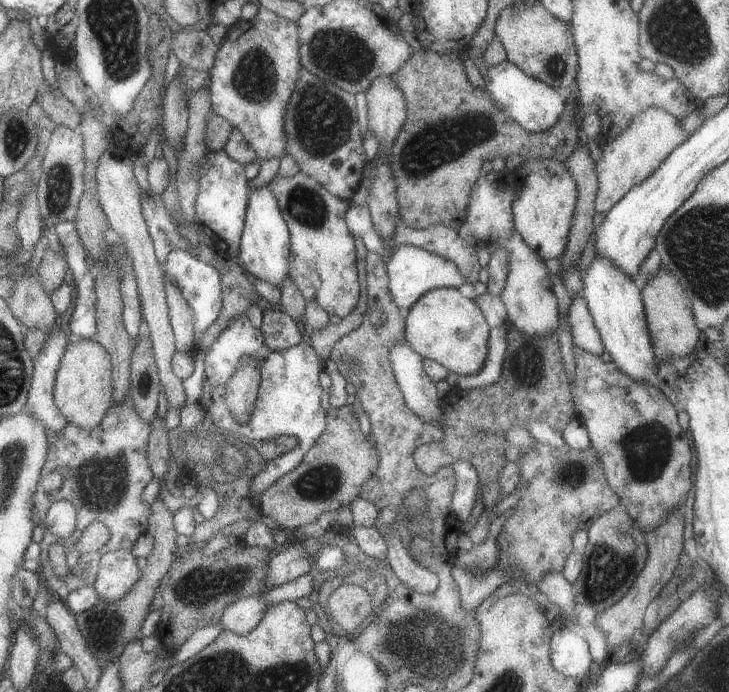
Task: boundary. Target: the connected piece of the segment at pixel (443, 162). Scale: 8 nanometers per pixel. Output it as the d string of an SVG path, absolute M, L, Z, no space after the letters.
M418 49L391 75L397 88L403 92L406 117L389 152L389 172L395 182L400 218L405 226L413 230L434 224L454 228L462 225L466 217L469 192L481 174L480 168L485 160L491 161L496 156L505 159L509 154L517 154L524 161L555 158L557 162L564 163L578 146L575 114L569 104L565 103L565 110L553 128L538 133L527 132L511 120L484 89L474 87L469 82L462 61L457 54L440 55Z

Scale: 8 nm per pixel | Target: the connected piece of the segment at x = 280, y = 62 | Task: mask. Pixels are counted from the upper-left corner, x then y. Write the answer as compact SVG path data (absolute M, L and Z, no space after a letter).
M257 6L257 14L250 20L239 19L238 23L229 28L225 42L220 44L213 66L208 71L210 85L208 97L211 104L211 116L221 116L235 127L247 144L255 152L256 161L267 158L280 159L285 155L285 108L289 102L289 96L295 88L295 82L299 78L299 38L297 38L297 22L283 20L271 11Z

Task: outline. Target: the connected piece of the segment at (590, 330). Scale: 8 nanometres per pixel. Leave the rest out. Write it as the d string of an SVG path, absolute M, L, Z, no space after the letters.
M579 296L571 301L567 317L572 344L593 356L599 356L604 349L603 343L583 297Z

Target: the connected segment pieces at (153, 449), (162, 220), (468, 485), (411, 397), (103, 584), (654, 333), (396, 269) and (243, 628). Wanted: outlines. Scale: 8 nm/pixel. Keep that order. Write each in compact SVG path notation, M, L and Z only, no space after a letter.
M155 412L155 418L150 423L151 432L148 436L145 454L147 454L147 462L152 472L152 477L156 478L160 484L169 469L169 446L167 431L164 421L158 417Z
M141 190L139 192L139 202L153 243L154 253L157 256L157 262L159 262L161 270L163 270L165 256L171 250L179 250L179 248L187 251L189 244L187 244L187 240L183 236L177 234L174 222L167 210L165 210L159 194L151 192L151 195L149 195Z
M465 460L450 464L455 472L455 492L452 496L452 510L460 522L468 522L478 488L478 474Z
M407 342L391 344L389 362L407 408L423 422L435 422L441 427L441 402L435 384L423 370L422 356Z
M128 550L104 552L99 559L96 581L93 583L98 600L121 600L141 573L135 557Z
M659 268L655 276L647 278L644 284L640 285L640 294L655 360L661 362L661 360L683 358L696 347L695 344L700 344L697 343L699 330L695 326L689 298L671 272Z
M399 245L394 248L390 257L386 260L385 270L387 272L387 292L393 300L393 304L402 312L406 311L415 301L429 289L437 289L441 287L459 288L463 284L467 284L465 276L461 276L461 272L457 270L455 264L433 254L427 252L423 248L417 246Z
M253 594L253 596L239 598L237 602L228 604L223 610L220 618L221 626L223 630L243 636L259 624L259 620L269 606L264 594L261 596Z

